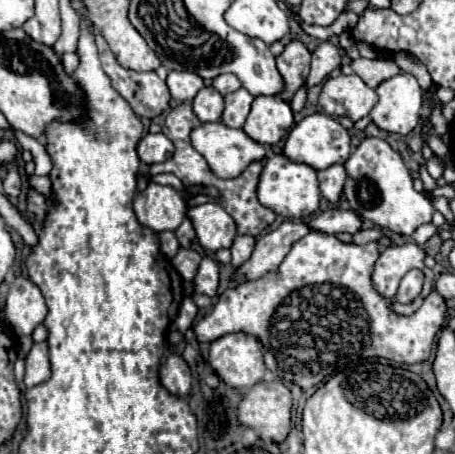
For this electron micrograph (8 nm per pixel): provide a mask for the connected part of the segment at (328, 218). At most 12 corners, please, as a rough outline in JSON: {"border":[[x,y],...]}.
{"border":[[331,209],[309,219],[311,231],[337,235],[357,233],[361,217]]}

